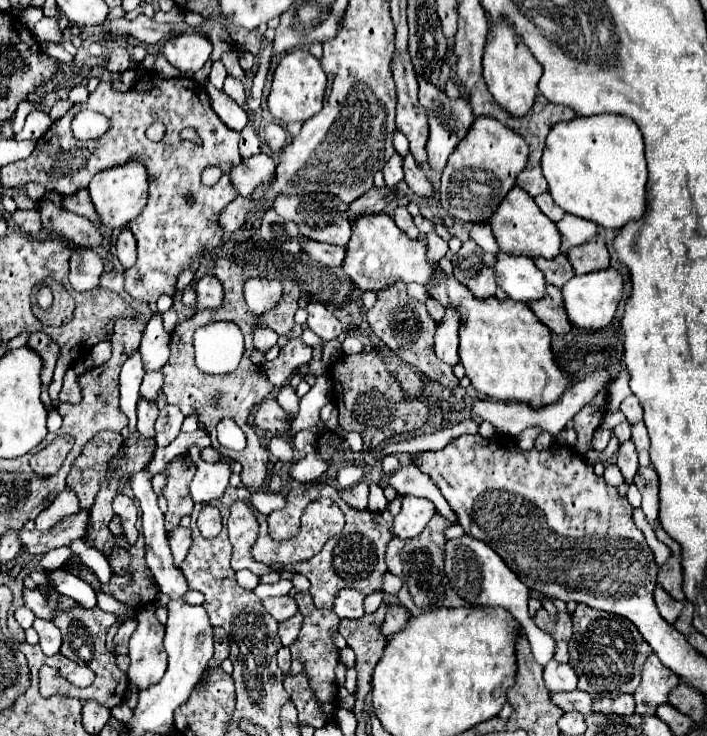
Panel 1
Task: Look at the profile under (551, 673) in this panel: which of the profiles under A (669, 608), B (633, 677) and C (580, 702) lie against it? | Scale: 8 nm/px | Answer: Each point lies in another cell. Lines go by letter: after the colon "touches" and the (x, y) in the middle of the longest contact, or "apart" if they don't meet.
A: apart
B: touches (575, 674)
C: touches (563, 691)

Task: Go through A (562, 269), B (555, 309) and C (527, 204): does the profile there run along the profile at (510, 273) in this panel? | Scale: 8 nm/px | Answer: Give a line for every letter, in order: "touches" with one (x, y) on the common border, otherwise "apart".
A: touches (541, 272)
B: touches (542, 296)
C: touches (517, 255)

